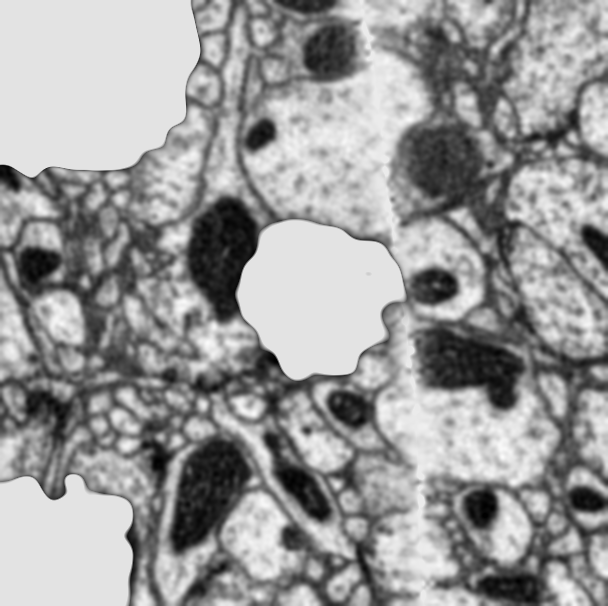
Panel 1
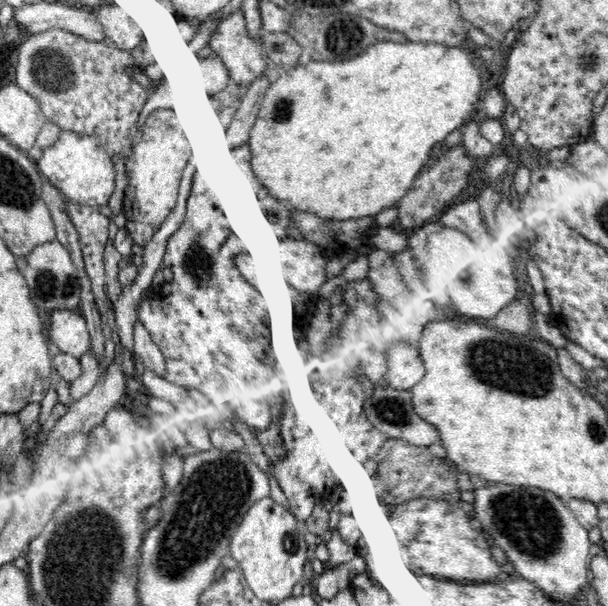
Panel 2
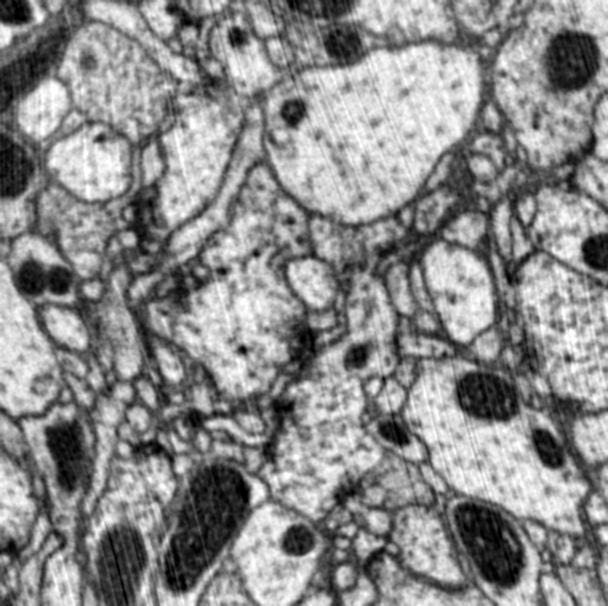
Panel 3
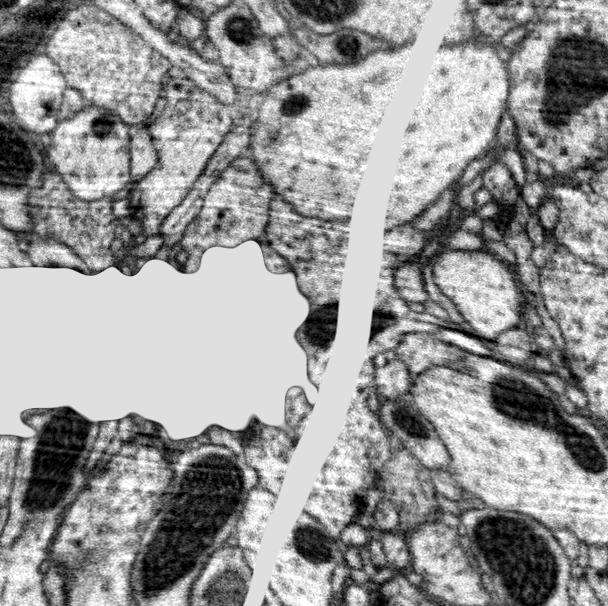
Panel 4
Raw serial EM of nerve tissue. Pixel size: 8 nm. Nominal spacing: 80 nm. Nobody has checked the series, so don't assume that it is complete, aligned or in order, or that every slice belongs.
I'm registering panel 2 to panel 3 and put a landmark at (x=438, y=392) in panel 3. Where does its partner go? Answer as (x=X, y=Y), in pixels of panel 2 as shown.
(x=464, y=371)

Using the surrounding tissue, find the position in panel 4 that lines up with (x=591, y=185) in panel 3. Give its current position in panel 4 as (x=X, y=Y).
(x=604, y=182)

